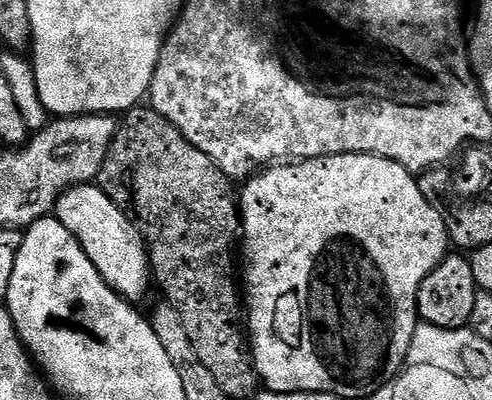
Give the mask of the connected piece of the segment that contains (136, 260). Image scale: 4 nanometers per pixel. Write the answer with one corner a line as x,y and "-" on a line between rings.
81,185
75,188
69,188
68,191
62,193
60,199
57,200
57,204
54,208
55,218
60,222
63,227
68,230
69,233
77,240
77,245
84,253
86,261
97,270
96,275
100,278
100,276
105,280
106,284
113,290
115,290
119,295
129,299
129,300
137,300
139,299
147,290
147,282
150,283
151,280
151,269
148,262
148,251
145,240
141,236
141,232
138,231
137,226
134,222
129,220
125,213
121,213
117,207
115,207
114,203
111,202
109,198
100,188
96,185

